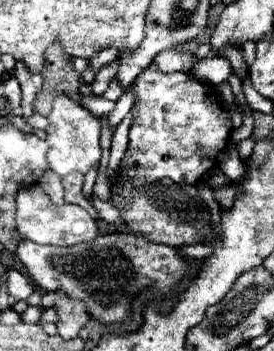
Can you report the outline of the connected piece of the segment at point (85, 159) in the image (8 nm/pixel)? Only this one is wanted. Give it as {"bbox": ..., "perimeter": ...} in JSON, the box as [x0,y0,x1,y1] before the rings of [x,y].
{"bbox":[45,94,101,176],"perimeter":[[[57,94],[53,100],[53,110],[47,116],[49,126],[45,130],[47,134],[47,160],[53,172],[59,176],[65,176],[69,172],[89,172],[95,164],[99,164],[101,158],[101,146],[99,146],[99,134],[101,134],[101,122],[97,116],[81,108],[75,100],[71,100],[67,94]]]}

